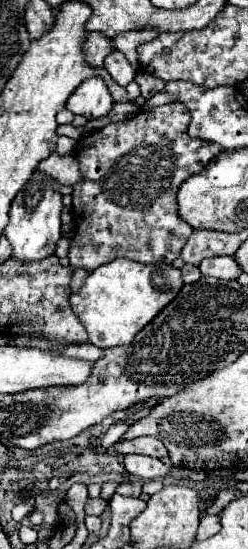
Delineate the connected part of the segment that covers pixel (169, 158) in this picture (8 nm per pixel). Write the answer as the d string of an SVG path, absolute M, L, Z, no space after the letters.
M169 103L139 111L127 121L109 123L79 141L77 159L81 163L83 181L73 187L73 221L77 231L71 235L69 263L93 271L111 259L125 257L137 263L173 263L193 229L177 215L177 189L189 177L205 169L205 165L221 153L217 143L195 139L187 133L191 113L183 103Z

